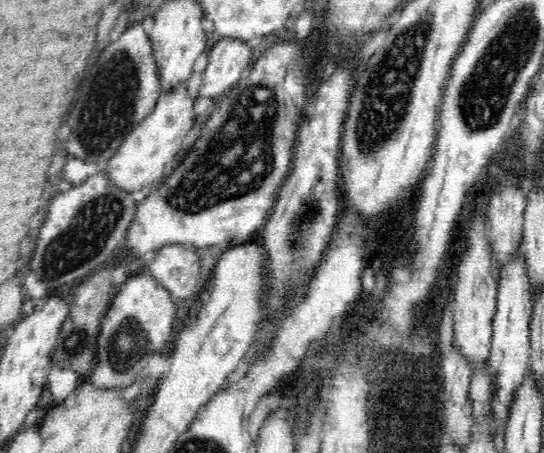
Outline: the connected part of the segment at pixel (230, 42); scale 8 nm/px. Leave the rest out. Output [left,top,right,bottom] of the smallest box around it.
[197,38,253,98]

